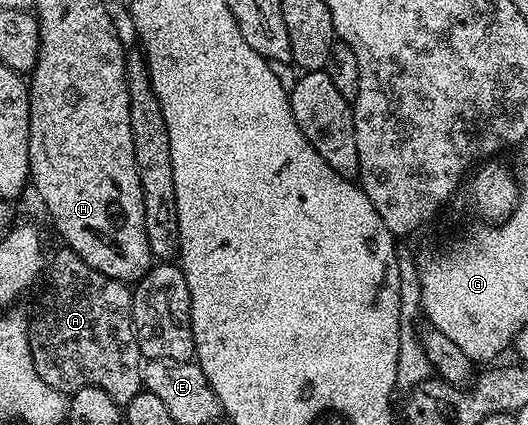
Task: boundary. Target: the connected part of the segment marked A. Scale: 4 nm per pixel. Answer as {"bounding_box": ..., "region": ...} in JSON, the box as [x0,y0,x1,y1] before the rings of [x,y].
{"bounding_box":[27,248,145,408],"region":[[[60,248],[55,259],[49,262],[46,263],[45,277],[42,279],[43,295],[39,298],[39,307],[35,315],[30,315],[27,323],[29,348],[37,376],[41,376],[49,388],[57,388],[68,396],[86,386],[96,386],[109,392],[120,408],[126,407],[127,402],[143,389],[145,361],[143,353],[139,351],[131,315],[132,287],[97,272],[97,268],[89,268],[89,264],[85,264],[77,252],[66,248]]]}

